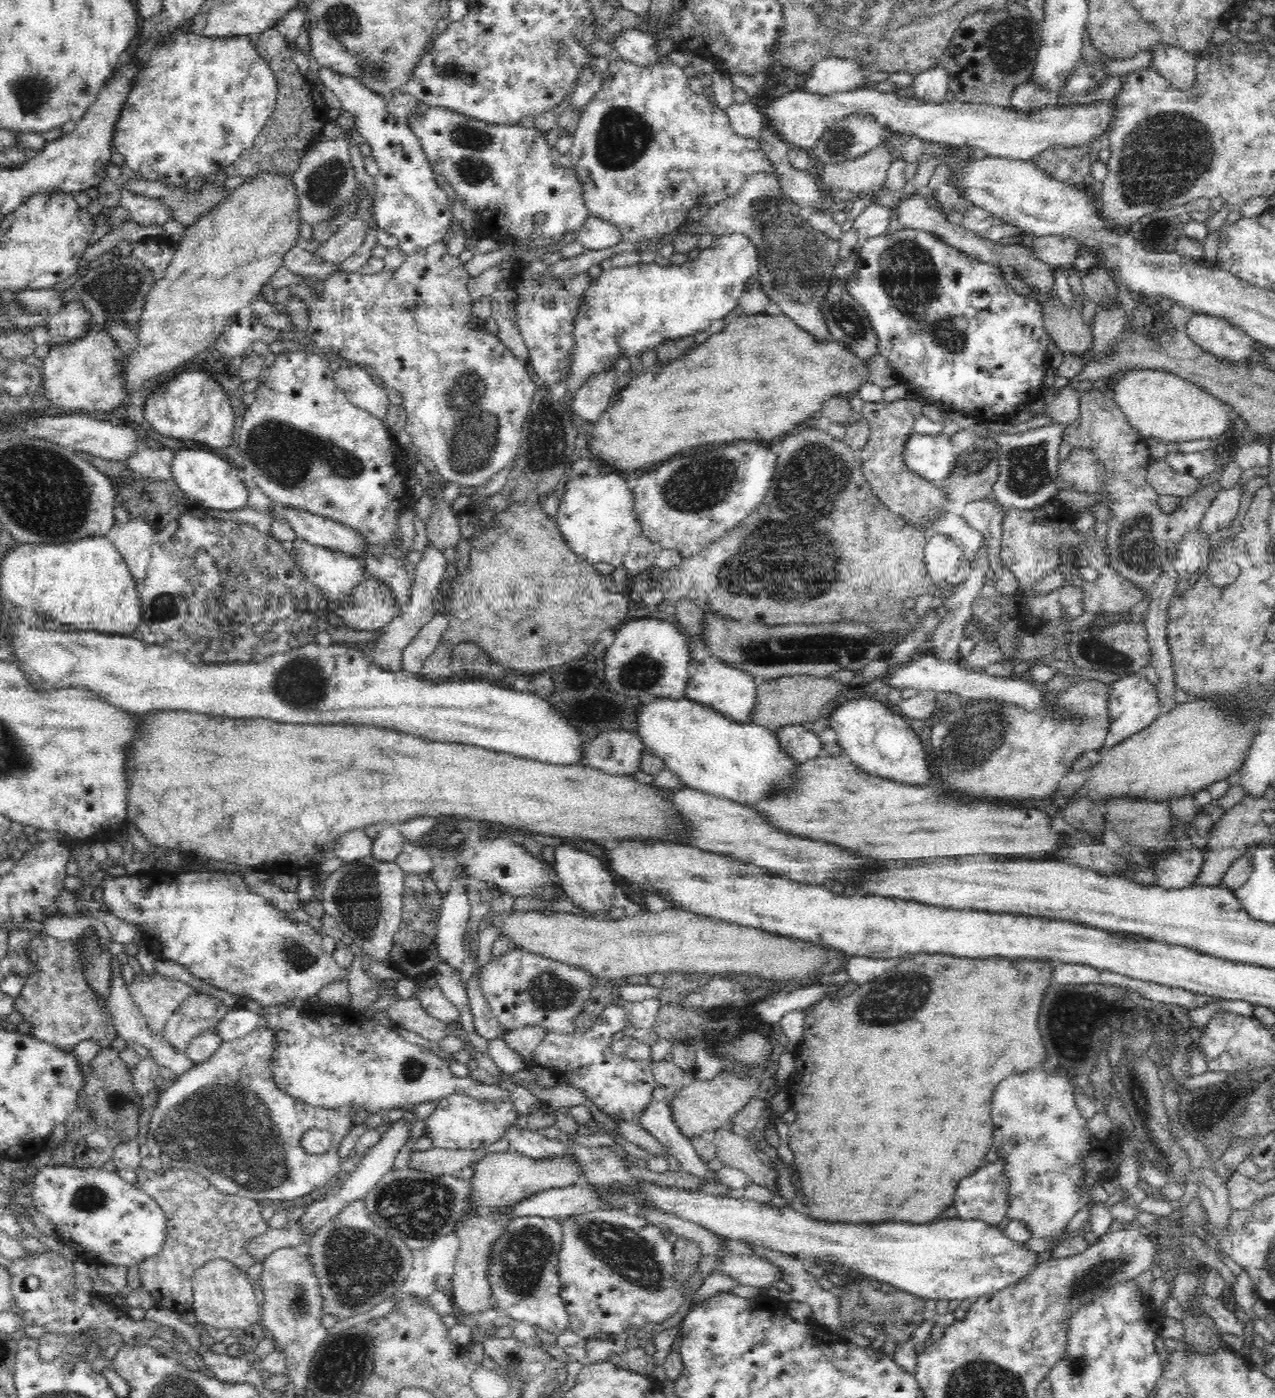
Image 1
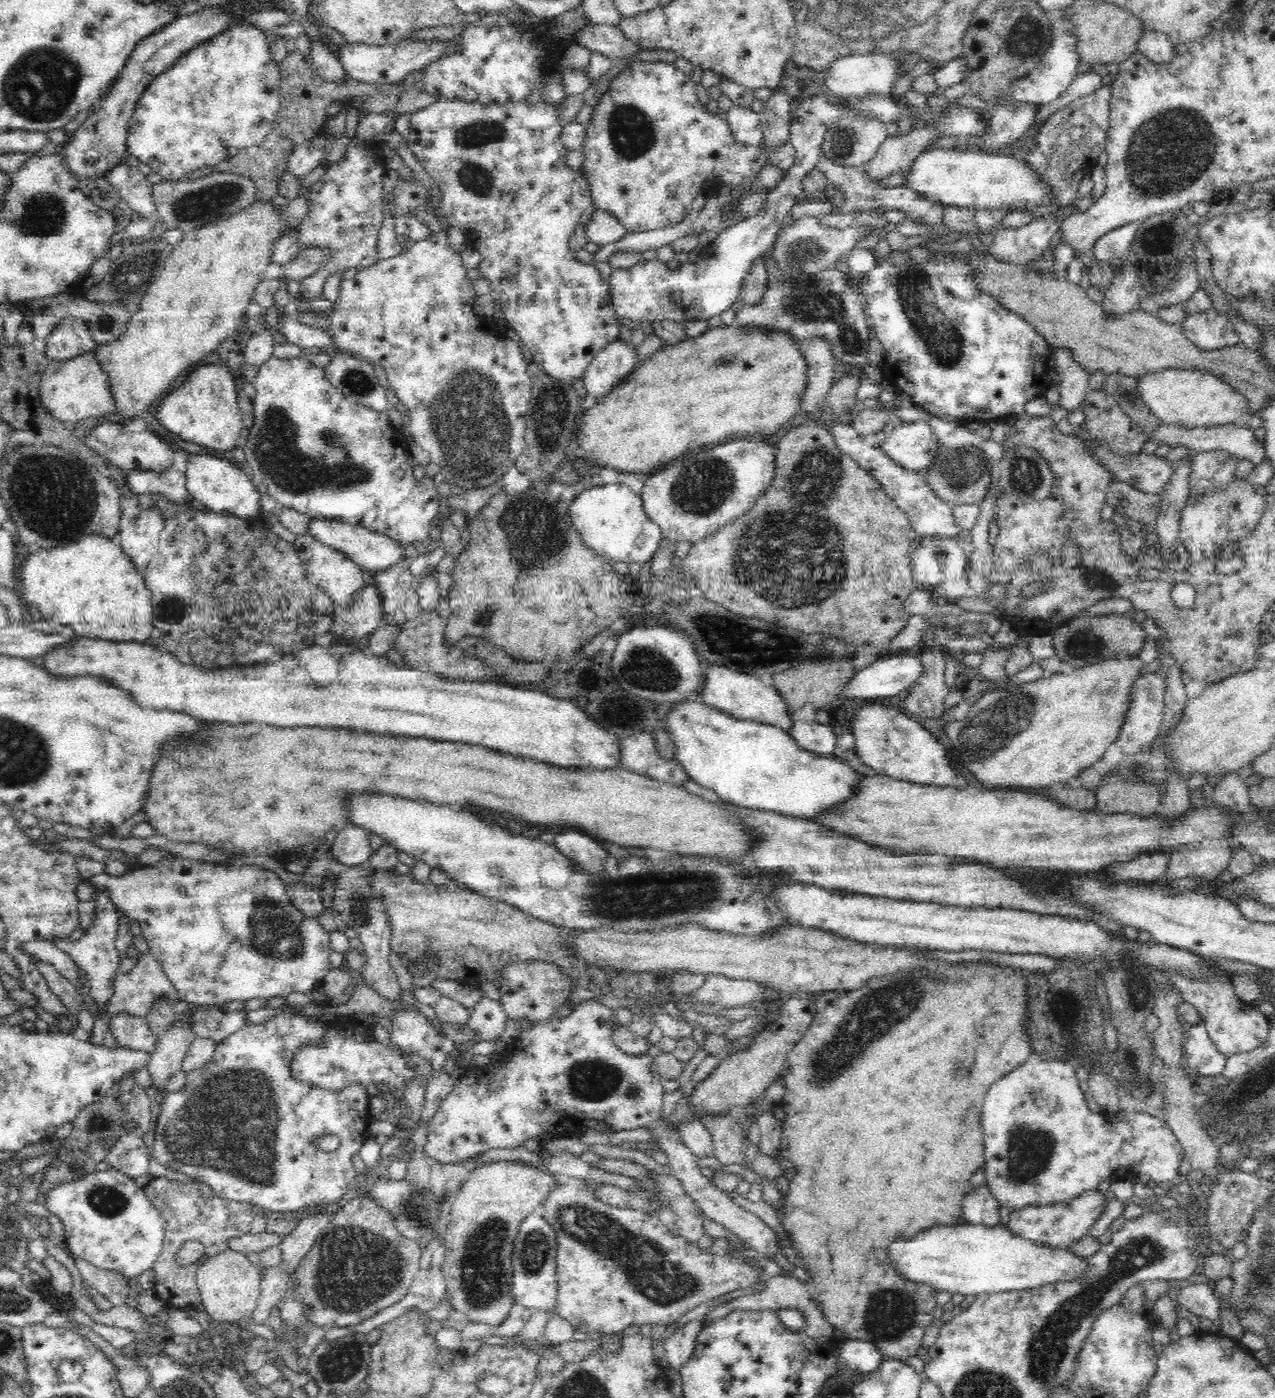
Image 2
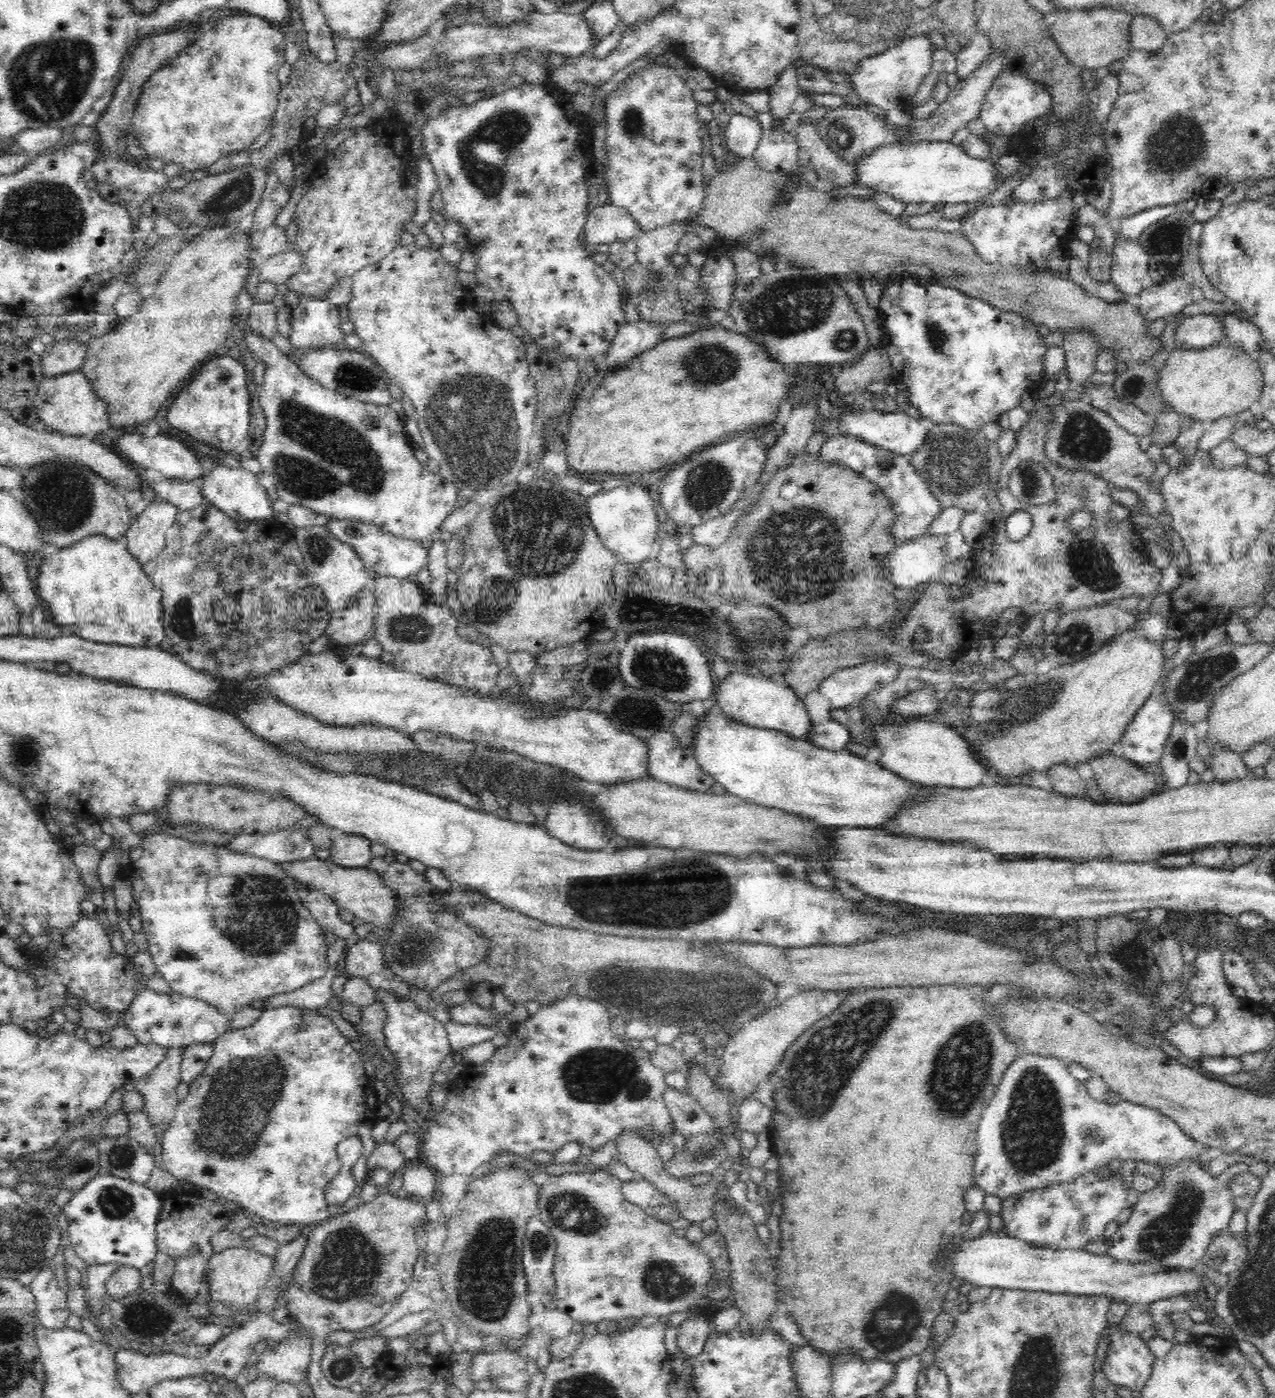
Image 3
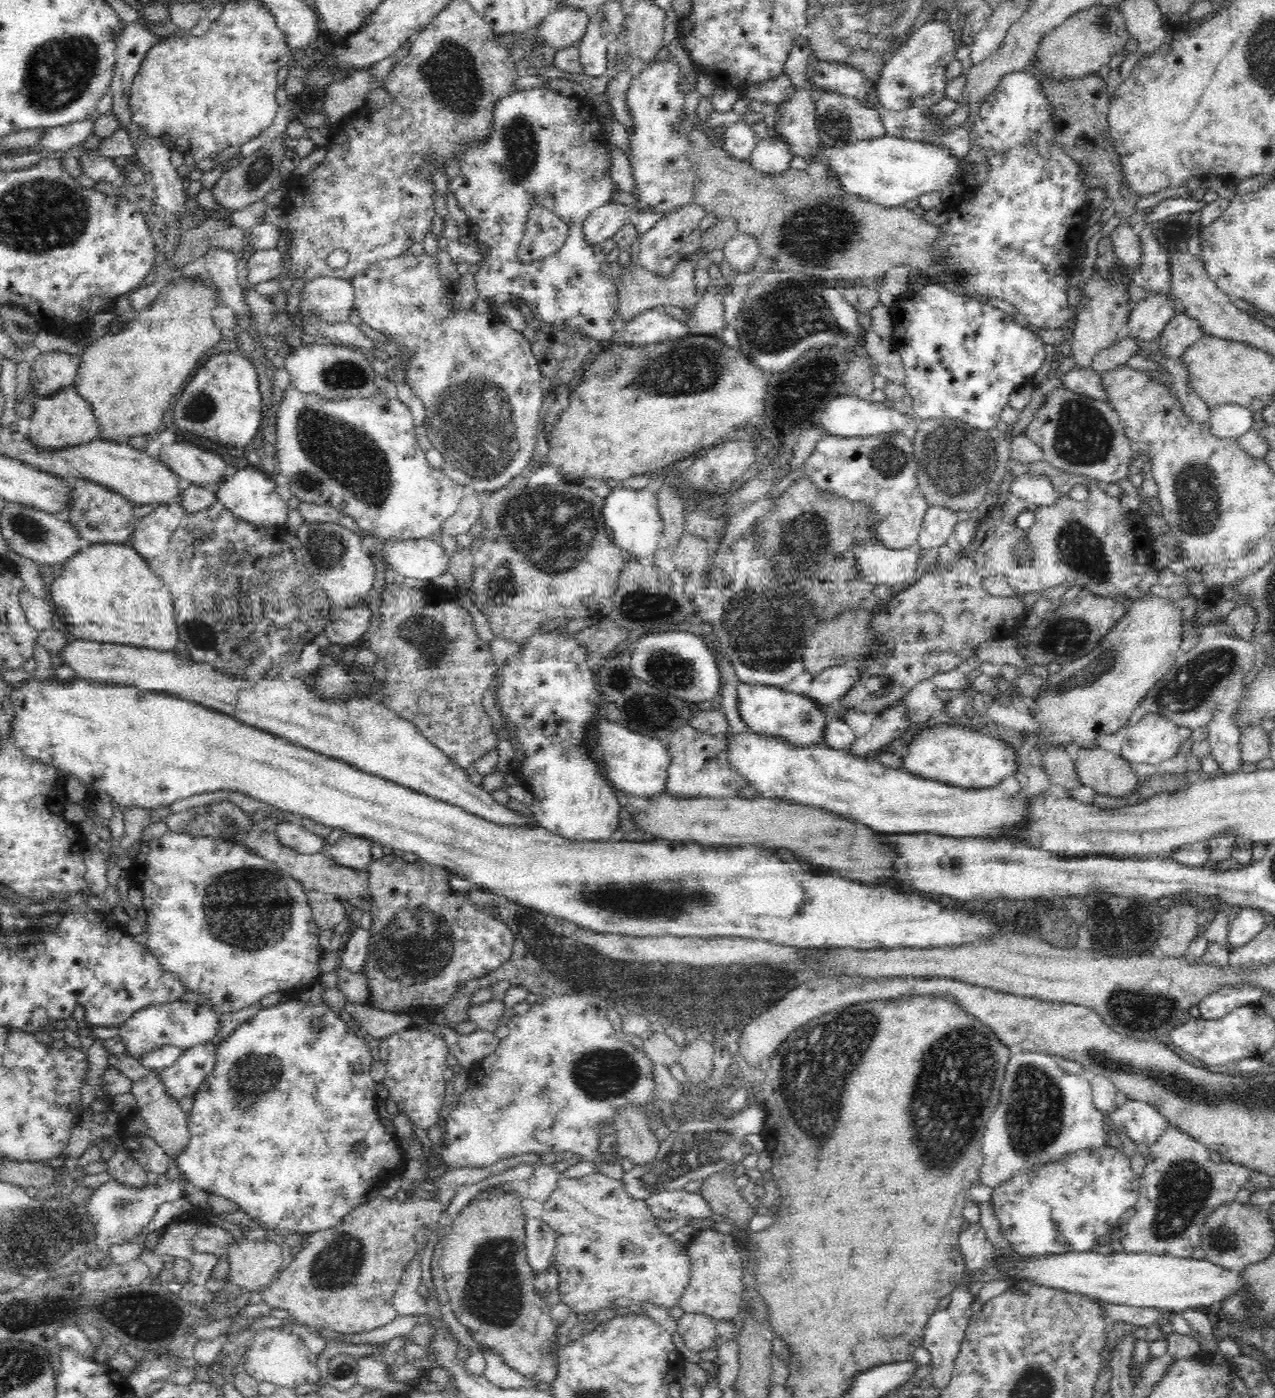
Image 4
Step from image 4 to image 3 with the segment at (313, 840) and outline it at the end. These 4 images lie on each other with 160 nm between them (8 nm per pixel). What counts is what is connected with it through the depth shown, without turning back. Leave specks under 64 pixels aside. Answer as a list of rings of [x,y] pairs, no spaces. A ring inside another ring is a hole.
[[[298,824],[266,834],[241,834],[226,846],[235,852],[252,853],[276,864],[302,860],[314,855],[316,851],[306,830]]]

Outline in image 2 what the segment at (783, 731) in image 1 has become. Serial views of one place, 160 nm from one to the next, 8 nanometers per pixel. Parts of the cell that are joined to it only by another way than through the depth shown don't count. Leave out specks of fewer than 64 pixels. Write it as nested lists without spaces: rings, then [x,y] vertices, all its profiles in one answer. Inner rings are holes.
[[[794,722],[790,735],[798,741],[800,747],[816,753],[831,755],[838,746],[836,729],[830,724]]]

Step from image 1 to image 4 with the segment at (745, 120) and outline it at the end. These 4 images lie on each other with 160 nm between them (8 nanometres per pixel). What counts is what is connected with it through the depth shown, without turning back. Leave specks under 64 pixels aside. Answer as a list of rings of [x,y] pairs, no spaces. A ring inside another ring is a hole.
[[[739,120],[727,125],[722,147],[732,158],[750,161],[757,142],[751,123]]]

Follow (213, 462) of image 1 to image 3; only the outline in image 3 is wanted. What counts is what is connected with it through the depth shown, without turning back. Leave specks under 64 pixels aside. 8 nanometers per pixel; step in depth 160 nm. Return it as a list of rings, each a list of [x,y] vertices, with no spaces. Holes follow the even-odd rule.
[[[216,464],[211,472],[204,474],[203,479],[201,488],[204,498],[225,512],[227,516],[231,516],[237,521],[264,521],[274,517],[272,501],[268,497],[266,488],[260,485],[256,475],[242,469],[238,464],[234,464],[234,466]]]

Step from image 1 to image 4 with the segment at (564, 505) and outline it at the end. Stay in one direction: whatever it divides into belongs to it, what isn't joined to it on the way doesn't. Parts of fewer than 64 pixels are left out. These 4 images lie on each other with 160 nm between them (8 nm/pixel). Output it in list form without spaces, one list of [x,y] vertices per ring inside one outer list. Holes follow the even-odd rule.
[[[614,486],[612,490],[614,490],[614,492],[606,496],[604,500],[606,504],[604,504],[604,510],[602,510],[608,535],[611,536],[612,541],[614,541],[618,547],[624,549],[635,558],[649,560],[658,549],[658,544],[664,539],[664,521],[659,511],[658,497],[654,487],[632,490]]]

